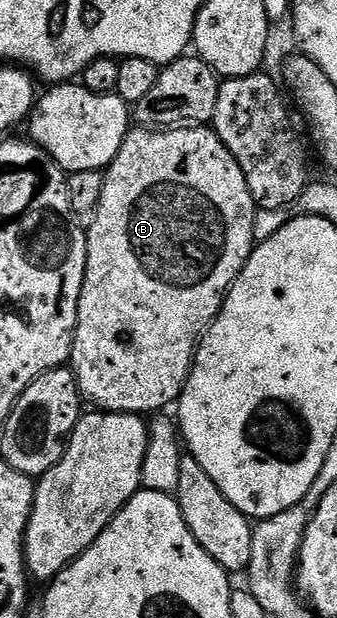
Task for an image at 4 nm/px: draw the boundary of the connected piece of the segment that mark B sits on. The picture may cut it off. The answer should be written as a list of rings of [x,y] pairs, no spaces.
[[[135,127],[128,132],[127,138],[121,143],[121,151],[117,151],[117,159],[113,159],[113,163],[107,166],[103,173],[103,186],[101,187],[101,203],[97,207],[97,215],[90,221],[89,228],[86,230],[87,235],[87,270],[85,271],[85,279],[81,287],[81,299],[79,300],[79,314],[77,315],[77,327],[75,328],[75,338],[73,339],[73,347],[71,348],[71,359],[69,368],[74,373],[77,383],[79,384],[79,392],[84,398],[87,397],[92,401],[92,406],[98,407],[100,410],[109,413],[137,413],[140,415],[158,414],[166,405],[174,406],[180,395],[183,393],[183,385],[187,382],[187,376],[191,374],[191,362],[195,360],[196,348],[203,336],[207,332],[207,328],[211,326],[216,315],[221,311],[223,300],[227,298],[227,291],[237,279],[237,275],[245,267],[245,263],[251,257],[251,251],[255,248],[257,242],[255,239],[255,214],[257,206],[253,195],[249,191],[249,183],[245,179],[245,171],[241,171],[241,167],[237,163],[237,159],[233,159],[233,155],[229,151],[229,147],[225,147],[225,143],[221,143],[221,139],[216,135],[214,128],[211,127],[168,127],[165,129],[157,129],[154,127]]]

